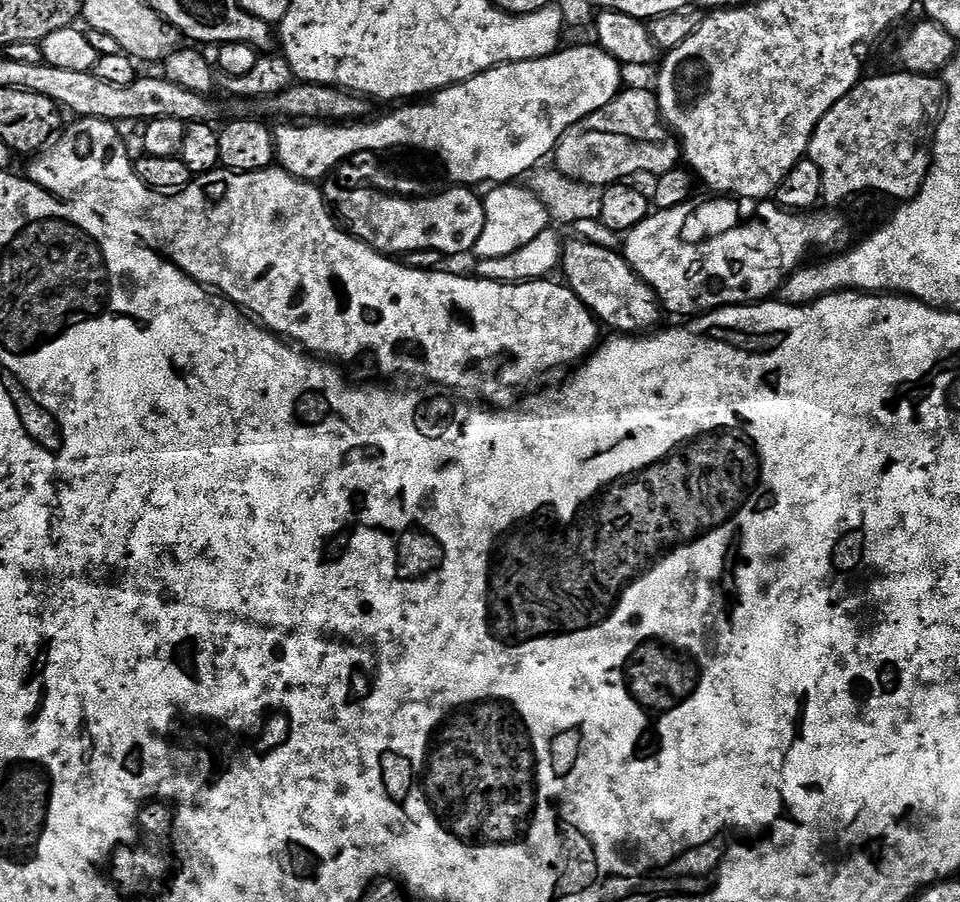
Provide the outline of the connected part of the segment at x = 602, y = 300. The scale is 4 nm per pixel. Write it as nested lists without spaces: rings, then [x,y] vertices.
[[[581,238],[568,240],[562,249],[560,265],[564,272],[565,283],[577,294],[584,305],[605,326],[610,326],[611,331],[620,334],[646,334],[653,331],[662,317],[662,306],[653,293],[652,288],[646,286],[645,282],[630,265],[625,262],[623,255],[615,249],[609,249],[596,245]]]

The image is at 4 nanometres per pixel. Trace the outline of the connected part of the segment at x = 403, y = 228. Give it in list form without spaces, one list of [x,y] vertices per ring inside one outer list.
[[[327,184],[322,188],[324,199],[334,209],[335,219],[343,225],[348,235],[393,258],[399,257],[399,252],[428,252],[431,248],[448,256],[460,256],[463,252],[471,253],[478,238],[482,238],[484,202],[479,195],[476,197],[472,193],[475,191],[471,187],[452,186],[436,196],[427,196],[425,200],[410,200],[407,196],[393,196],[367,186],[343,188],[340,184]]]

